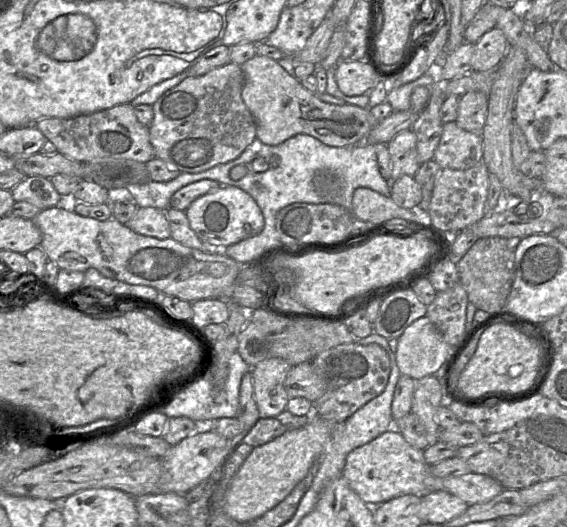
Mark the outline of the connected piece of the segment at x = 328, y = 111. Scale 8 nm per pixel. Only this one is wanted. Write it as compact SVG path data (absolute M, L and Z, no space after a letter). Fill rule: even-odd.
M256 55L241 66L244 76L242 99L255 118L256 136L262 143L276 146L297 134L310 135L322 143L333 147L354 146L363 142L364 137L381 120L377 120L370 112L358 106L345 104L334 105L323 102L317 93L305 89L300 80L290 75L278 61L269 57Z

